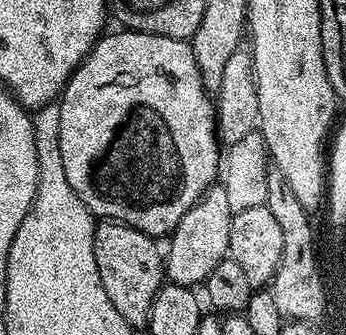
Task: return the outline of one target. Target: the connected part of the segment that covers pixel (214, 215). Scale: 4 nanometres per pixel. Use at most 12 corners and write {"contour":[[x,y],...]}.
{"contour":[[225,187],[207,189],[169,235],[165,277],[199,287],[228,256]]}

